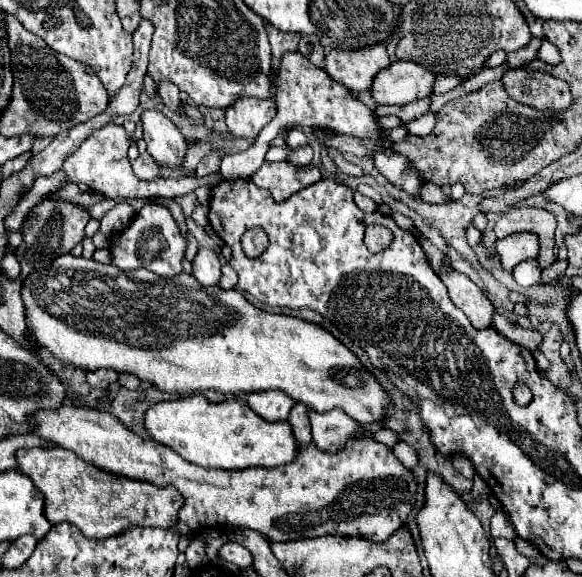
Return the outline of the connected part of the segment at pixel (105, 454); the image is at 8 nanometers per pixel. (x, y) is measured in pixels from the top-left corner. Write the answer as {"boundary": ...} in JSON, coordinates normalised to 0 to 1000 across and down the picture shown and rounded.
{"boundary":[[[108,700],[98,711],[70,711],[60,721],[60,752],[77,763],[95,766],[105,776],[125,780],[136,794],[184,815],[194,821],[211,821],[229,832],[249,832],[273,842],[301,842],[314,863],[318,877],[308,887],[304,912],[297,919],[311,929],[335,929],[342,915],[383,912],[383,915],[431,915],[455,925],[466,939],[497,939],[517,932],[541,932],[558,925],[576,929],[620,929],[641,939],[662,939],[679,919],[686,919],[703,894],[713,856],[716,832],[713,821],[689,804],[689,797],[665,780],[658,769],[637,763],[631,752],[627,763],[603,763],[596,773],[576,787],[552,783],[541,769],[521,773],[510,797],[479,811],[421,811],[421,815],[356,815],[314,797],[294,776],[259,763],[256,756],[235,756],[222,742],[215,742],[194,718],[132,707],[122,700]]]}

